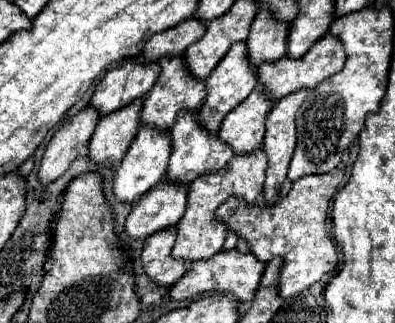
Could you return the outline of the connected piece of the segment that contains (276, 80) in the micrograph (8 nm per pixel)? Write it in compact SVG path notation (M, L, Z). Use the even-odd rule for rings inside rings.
M325 34L323 38L317 40L317 44L311 46L311 50L303 56L303 58L297 58L297 60L291 60L291 58L281 58L277 62L271 62L271 64L261 64L259 70L257 70L257 80L259 84L265 86L263 94L269 98L269 100L281 100L297 90L303 90L303 88L315 88L319 86L325 78L337 74L345 64L345 50L341 46L341 42L337 38L333 38L331 34Z

